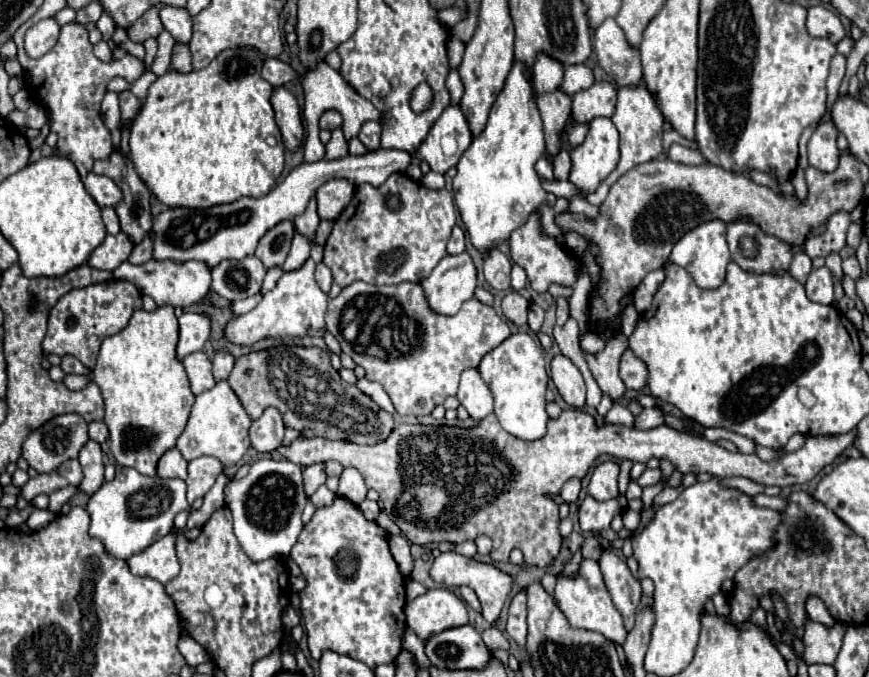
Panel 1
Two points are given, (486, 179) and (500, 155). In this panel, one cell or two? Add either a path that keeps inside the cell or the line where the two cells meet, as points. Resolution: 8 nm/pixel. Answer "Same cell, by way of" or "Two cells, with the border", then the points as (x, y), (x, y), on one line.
Same cell, by way of (493, 168)

